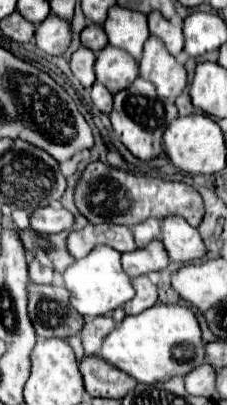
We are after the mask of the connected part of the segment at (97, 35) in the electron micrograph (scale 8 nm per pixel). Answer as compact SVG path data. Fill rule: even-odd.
M89 25L81 31L81 45L91 49L93 53L99 53L107 45L107 35L101 25Z

